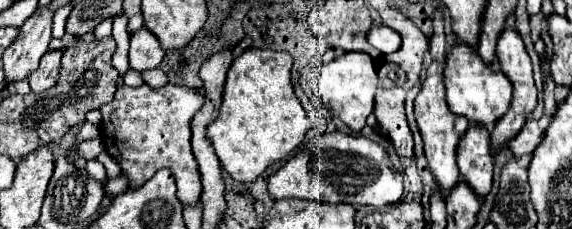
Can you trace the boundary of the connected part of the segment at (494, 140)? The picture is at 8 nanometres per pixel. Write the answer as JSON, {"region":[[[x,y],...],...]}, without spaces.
{"region":[[[505,28],[497,40],[497,60],[501,70],[507,74],[507,78],[513,84],[513,100],[511,100],[511,108],[507,110],[507,116],[503,116],[503,120],[495,122],[495,128],[491,130],[491,148],[495,150],[497,146],[503,146],[505,142],[509,142],[525,124],[527,116],[533,112],[533,108],[537,106],[537,88],[535,80],[533,80],[533,64],[531,58],[525,50],[523,38],[517,30],[509,30]]]}

